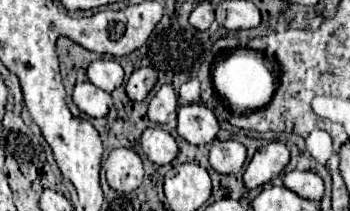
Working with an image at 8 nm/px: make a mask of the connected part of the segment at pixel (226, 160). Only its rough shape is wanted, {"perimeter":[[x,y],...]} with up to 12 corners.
{"perimeter":[[238,140],[216,142],[208,162],[218,174],[236,174],[246,162]]}

